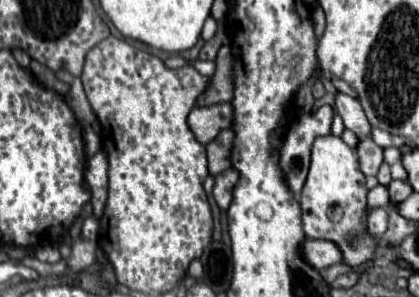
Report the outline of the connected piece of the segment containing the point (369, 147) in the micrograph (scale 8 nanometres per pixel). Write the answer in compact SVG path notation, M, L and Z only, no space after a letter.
M364 138L360 140L356 152L360 160L360 170L364 172L364 176L376 176L382 164L382 148L376 146L372 138Z

